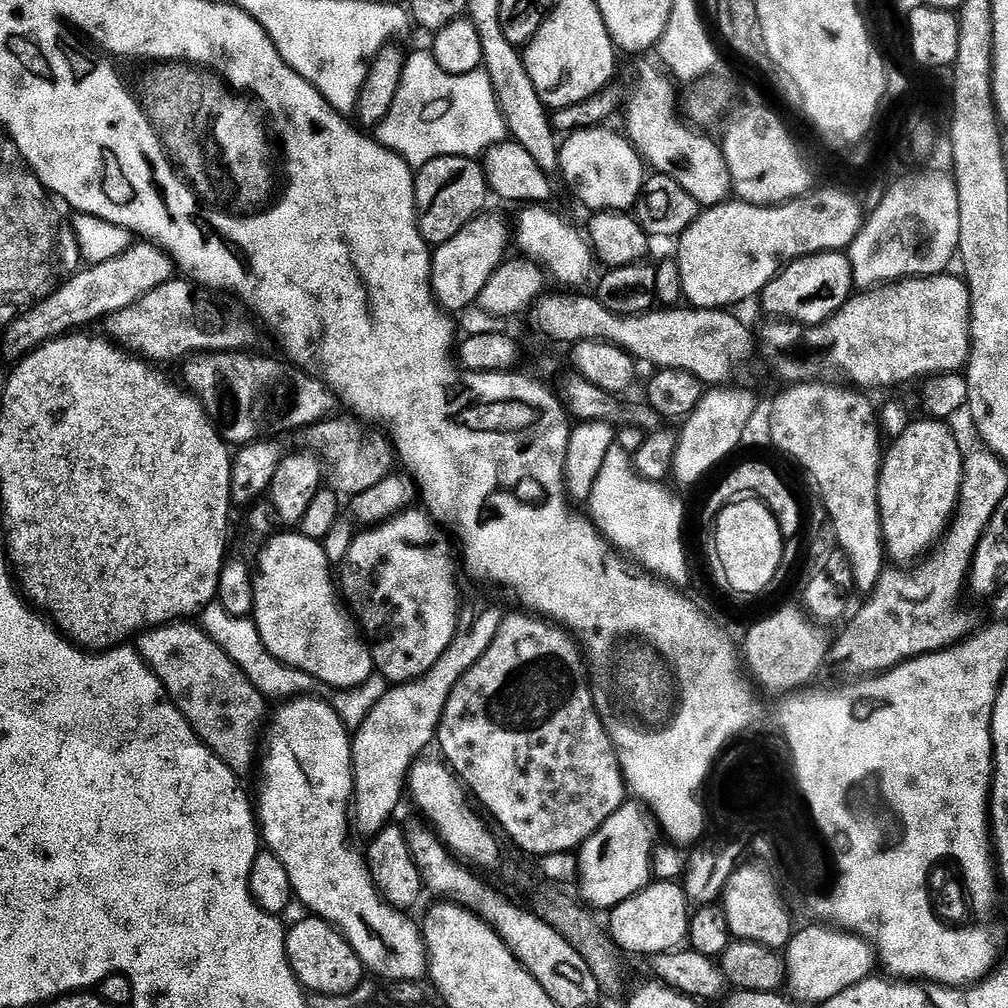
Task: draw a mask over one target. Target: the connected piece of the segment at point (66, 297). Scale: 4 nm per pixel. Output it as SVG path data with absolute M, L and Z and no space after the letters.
M142 242L133 245L128 251L124 252L116 259L108 262L89 265L86 270L74 275L60 290L52 296L38 303L34 308L18 317L8 328L6 337L2 340L2 354L10 360L12 364L17 363L28 355L33 349L59 335L63 335L66 326L82 326L92 322L97 323L102 320L102 312L106 310L112 314L120 311L133 303L137 302L141 296L157 288L159 285L171 279L172 273L168 270L168 264L164 260L156 260L158 250L155 245Z

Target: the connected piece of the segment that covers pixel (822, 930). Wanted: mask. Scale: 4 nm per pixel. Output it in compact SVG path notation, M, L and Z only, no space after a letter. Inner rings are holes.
M825 927L808 928L806 931L796 934L787 946L786 955L788 955L788 984L792 987L790 996L796 1002L805 1000L808 1004L817 1003L816 1005L819 1005L838 995L842 989L853 988L855 984L860 984L873 975L873 945L855 934L843 934L840 931L827 930Z

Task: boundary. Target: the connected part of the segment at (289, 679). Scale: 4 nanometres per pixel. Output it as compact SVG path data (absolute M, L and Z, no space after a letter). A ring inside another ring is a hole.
M213 602L203 609L204 624L202 623L202 631L231 658L233 665L244 673L244 679L253 684L259 690L261 696L272 701L279 698L280 687L283 684L311 685L313 683L310 674L306 674L297 668L291 668L288 664L281 664L276 657L269 654L268 647L260 641L258 630L251 619L243 620L240 616L231 616L226 609L219 608L218 605L219 603Z

